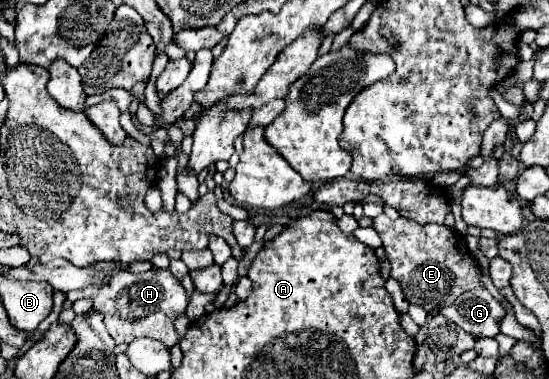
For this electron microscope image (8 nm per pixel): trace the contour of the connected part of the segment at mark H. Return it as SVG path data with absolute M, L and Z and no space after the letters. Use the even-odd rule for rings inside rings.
M120 270L112 274L112 280L102 286L88 286L84 290L68 292L66 298L70 302L90 298L94 302L94 310L104 314L104 324L114 338L116 344L130 344L134 338L154 338L154 340L170 340L176 336L174 318L183 314L188 305L186 291L182 284L172 276L170 270L150 270L142 274L132 274Z

